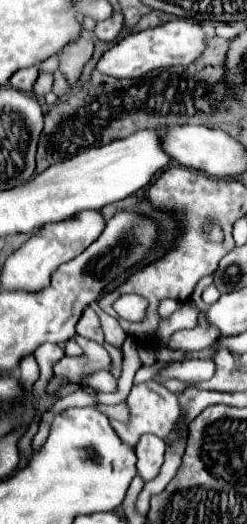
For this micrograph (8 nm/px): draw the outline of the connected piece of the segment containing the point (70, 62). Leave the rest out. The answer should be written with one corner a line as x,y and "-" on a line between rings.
87,30
81,32
79,40
73,42
71,46
67,46
65,52
59,54
61,58
61,74
67,78
69,84
75,84
81,76
83,66
89,62
93,54
93,38

